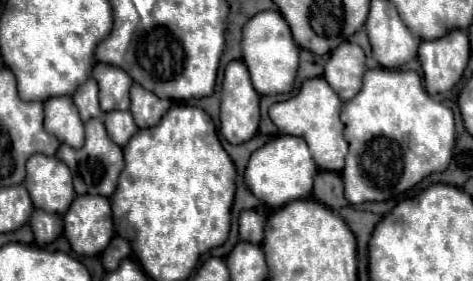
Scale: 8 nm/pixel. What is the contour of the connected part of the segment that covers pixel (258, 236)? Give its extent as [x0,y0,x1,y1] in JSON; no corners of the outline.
[238,211,266,243]

